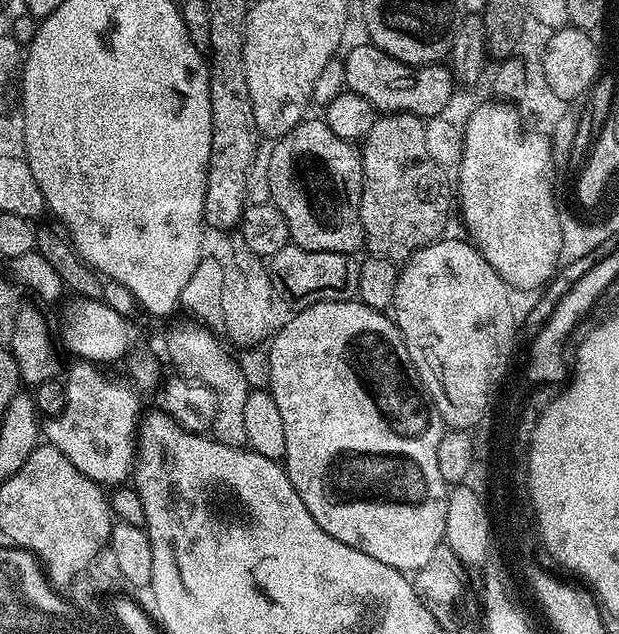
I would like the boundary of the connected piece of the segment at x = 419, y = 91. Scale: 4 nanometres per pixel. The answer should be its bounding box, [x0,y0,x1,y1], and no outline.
[344,42,456,118]

